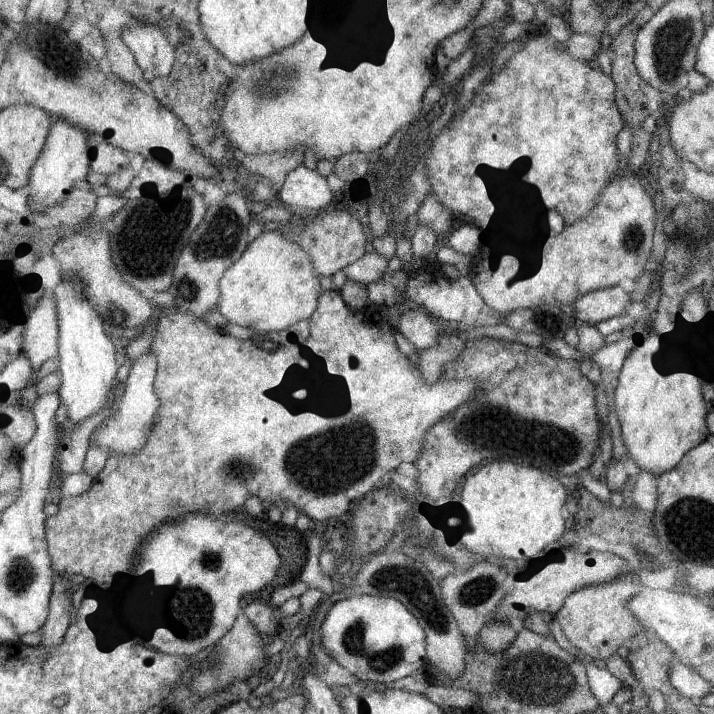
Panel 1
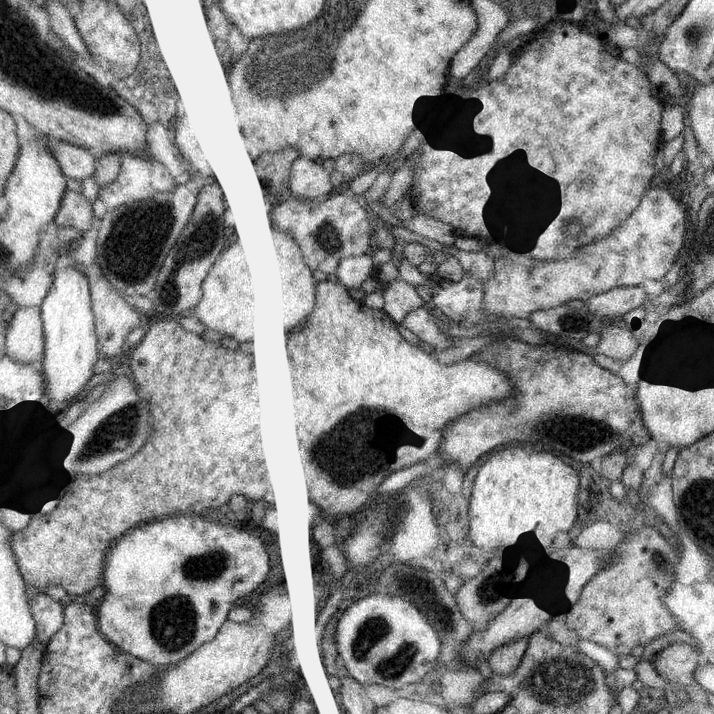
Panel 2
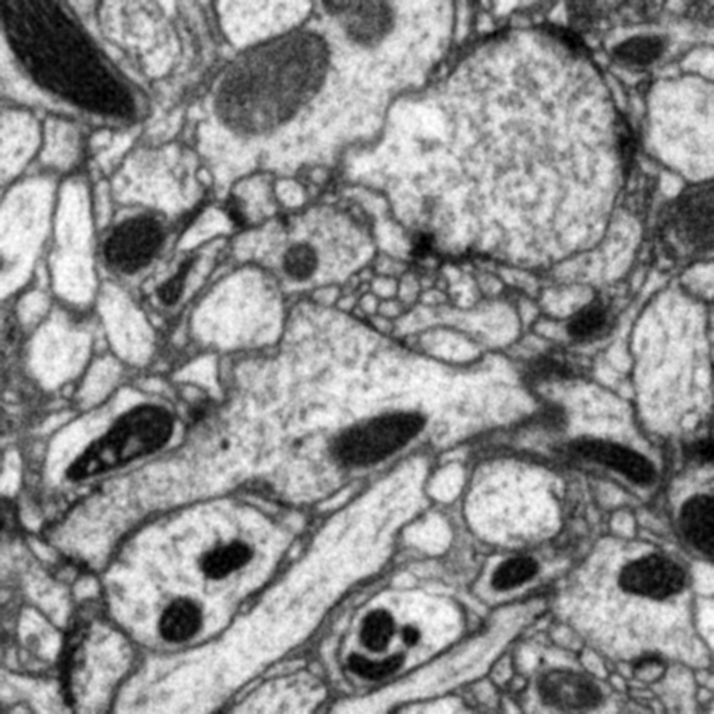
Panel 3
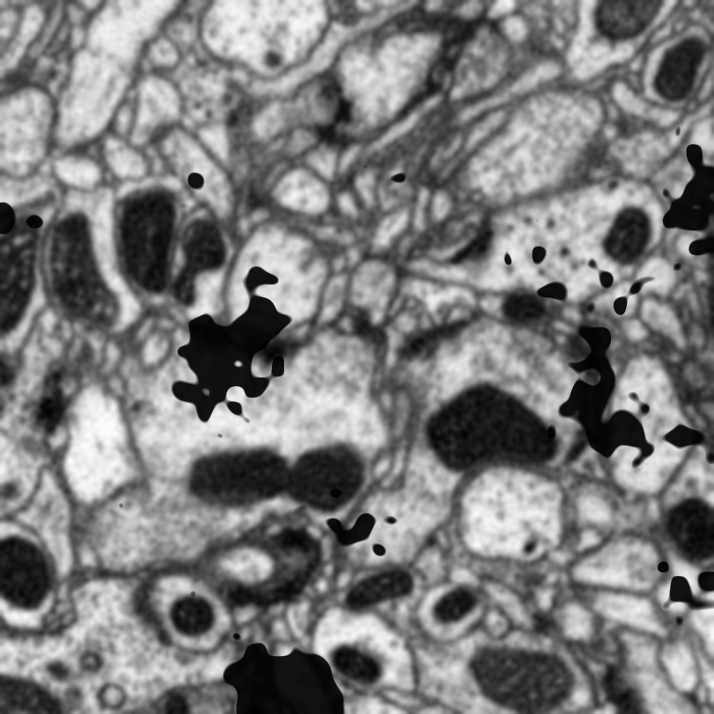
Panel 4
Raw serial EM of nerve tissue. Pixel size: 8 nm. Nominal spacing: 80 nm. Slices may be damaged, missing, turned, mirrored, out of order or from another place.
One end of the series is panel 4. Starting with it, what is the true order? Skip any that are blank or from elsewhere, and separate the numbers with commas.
4, 1, 2, 3

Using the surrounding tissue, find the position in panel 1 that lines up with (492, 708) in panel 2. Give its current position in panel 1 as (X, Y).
(485, 701)

